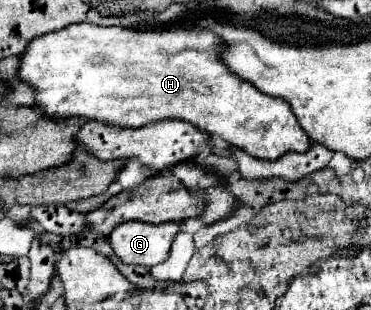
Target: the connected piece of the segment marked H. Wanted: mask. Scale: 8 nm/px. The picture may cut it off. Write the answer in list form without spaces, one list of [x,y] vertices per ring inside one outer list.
[[[77,23],[33,39],[27,45],[27,51],[21,55],[19,75],[35,89],[39,107],[55,119],[81,117],[137,129],[149,121],[177,117],[193,123],[197,129],[213,137],[223,137],[225,141],[259,159],[275,161],[291,151],[305,153],[313,143],[297,123],[291,105],[287,105],[283,99],[261,93],[253,83],[239,79],[233,71],[229,71],[229,67],[223,63],[225,51],[227,43],[219,35],[205,29],[173,27],[163,31],[133,31]]]

